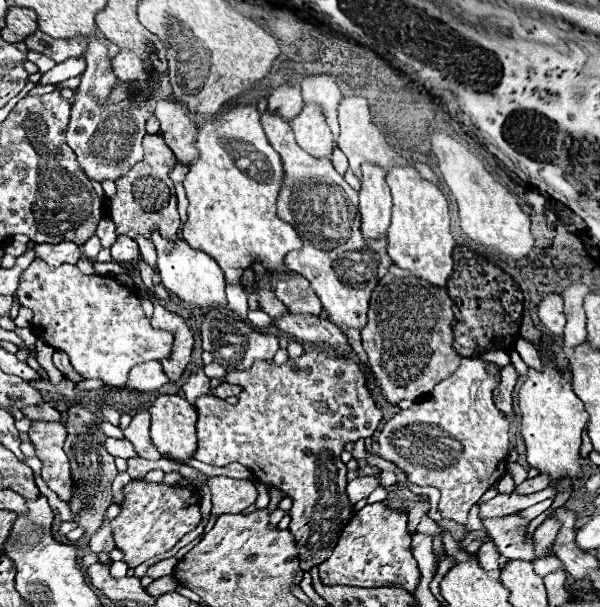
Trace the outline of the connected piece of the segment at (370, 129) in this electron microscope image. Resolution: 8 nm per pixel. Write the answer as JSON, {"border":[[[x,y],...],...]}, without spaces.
{"border":[[[344,96],[344,98],[340,100],[340,104],[338,104],[338,124],[340,124],[340,136],[338,136],[336,144],[338,144],[338,148],[348,156],[350,168],[354,170],[354,174],[356,174],[358,178],[360,178],[360,164],[362,164],[362,160],[370,160],[370,162],[376,162],[378,166],[382,166],[384,170],[386,170],[386,168],[392,168],[394,164],[414,164],[426,180],[438,184],[438,176],[436,176],[426,164],[410,162],[410,160],[406,160],[404,156],[396,154],[396,152],[390,148],[390,144],[386,142],[386,138],[380,134],[380,130],[378,130],[378,128],[374,126],[374,122],[372,122],[372,116],[370,116],[366,98],[362,98],[362,96]]]}

